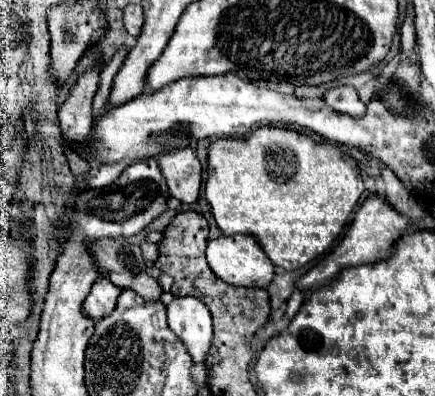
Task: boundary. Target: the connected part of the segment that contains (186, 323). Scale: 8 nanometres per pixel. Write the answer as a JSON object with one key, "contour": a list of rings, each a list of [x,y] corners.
{"contour":[[[175,298],[167,306],[169,328],[181,338],[193,362],[203,364],[213,342],[213,324],[207,306],[193,298]]]}

